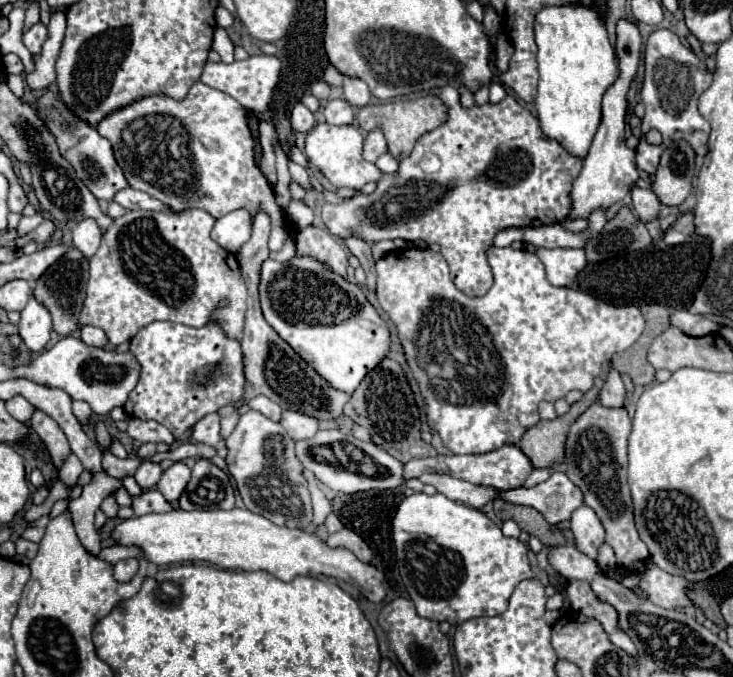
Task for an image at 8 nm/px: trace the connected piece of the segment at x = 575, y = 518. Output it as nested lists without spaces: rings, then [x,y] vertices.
[[[579,507],[571,515],[571,531],[575,547],[591,559],[597,559],[597,551],[605,541],[605,529],[597,519],[595,511],[589,507]]]

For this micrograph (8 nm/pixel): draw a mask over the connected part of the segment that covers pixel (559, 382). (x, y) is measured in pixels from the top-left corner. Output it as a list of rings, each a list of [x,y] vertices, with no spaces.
[[[409,247],[409,249],[397,249],[385,257],[381,257],[377,261],[377,299],[381,303],[381,307],[389,313],[389,317],[393,319],[393,323],[397,325],[403,349],[405,349],[405,357],[407,363],[419,383],[419,389],[425,397],[425,405],[427,405],[427,419],[429,425],[437,429],[437,433],[441,435],[443,443],[457,455],[481,455],[481,453],[489,453],[495,451],[503,445],[515,445],[519,443],[519,439],[523,437],[523,433],[533,427],[537,423],[537,405],[539,401],[551,401],[555,403],[557,399],[565,397],[571,389],[579,389],[579,391],[589,391],[589,387],[593,385],[593,379],[601,373],[601,365],[609,363],[611,357],[619,351],[629,349],[639,335],[643,333],[645,321],[641,311],[635,305],[613,305],[613,303],[603,303],[597,297],[585,293],[585,291],[575,291],[569,287],[553,287],[547,277],[545,277],[545,267],[539,261],[539,257],[535,253],[529,253],[525,249],[499,249],[499,247],[489,247],[487,251],[488,263],[491,267],[495,283],[493,289],[487,291],[487,295],[483,297],[467,297],[463,295],[449,277],[449,267],[447,261],[443,259],[441,253],[433,253],[431,249],[417,249],[417,247]]]

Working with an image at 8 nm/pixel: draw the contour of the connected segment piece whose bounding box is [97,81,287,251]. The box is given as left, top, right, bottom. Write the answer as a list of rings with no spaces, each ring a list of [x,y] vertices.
[[[197,81],[183,101],[173,101],[163,95],[151,95],[137,103],[131,103],[111,115],[107,115],[99,125],[97,131],[101,137],[109,139],[113,145],[115,159],[125,173],[125,179],[133,189],[145,191],[163,203],[167,203],[175,211],[185,211],[195,207],[195,199],[209,195],[215,201],[229,199],[229,211],[237,207],[249,207],[255,213],[257,205],[265,207],[273,219],[273,231],[269,237],[271,251],[279,251],[285,241],[285,219],[283,211],[275,203],[273,189],[269,187],[267,179],[263,177],[261,169],[255,165],[255,141],[249,129],[247,111],[237,103],[231,95],[223,91],[211,89],[205,83]]]

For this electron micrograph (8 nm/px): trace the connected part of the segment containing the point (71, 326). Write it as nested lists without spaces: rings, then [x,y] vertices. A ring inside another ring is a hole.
[[[71,247],[61,259],[57,259],[35,283],[33,287],[33,295],[35,299],[47,307],[47,311],[53,317],[53,331],[61,337],[71,335],[73,331],[77,331],[79,325],[79,315],[81,315],[81,307],[85,301],[85,287],[87,287],[87,277],[89,277],[89,261],[75,249]]]

